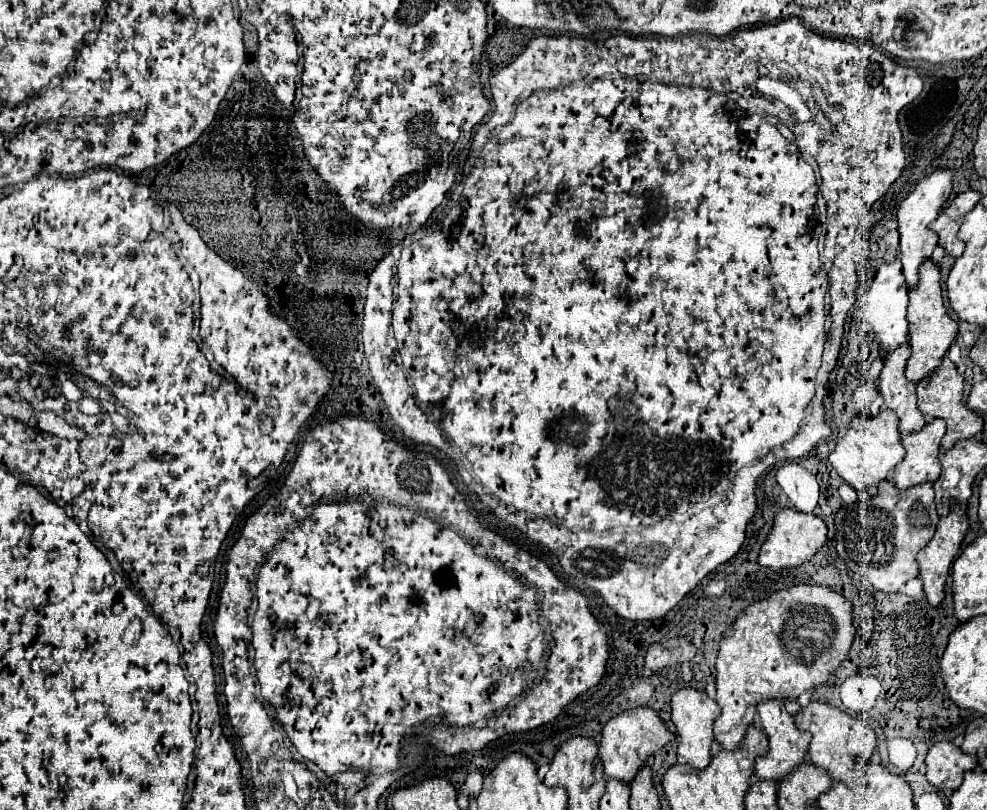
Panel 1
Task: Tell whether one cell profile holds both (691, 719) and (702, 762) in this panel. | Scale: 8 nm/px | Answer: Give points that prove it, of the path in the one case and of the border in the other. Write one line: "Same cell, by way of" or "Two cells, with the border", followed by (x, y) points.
Same cell, by way of (694, 741)

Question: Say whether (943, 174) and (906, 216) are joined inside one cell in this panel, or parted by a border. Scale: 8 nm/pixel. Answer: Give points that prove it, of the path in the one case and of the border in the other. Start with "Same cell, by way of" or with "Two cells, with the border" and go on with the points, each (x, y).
Same cell, by way of (912, 214)

